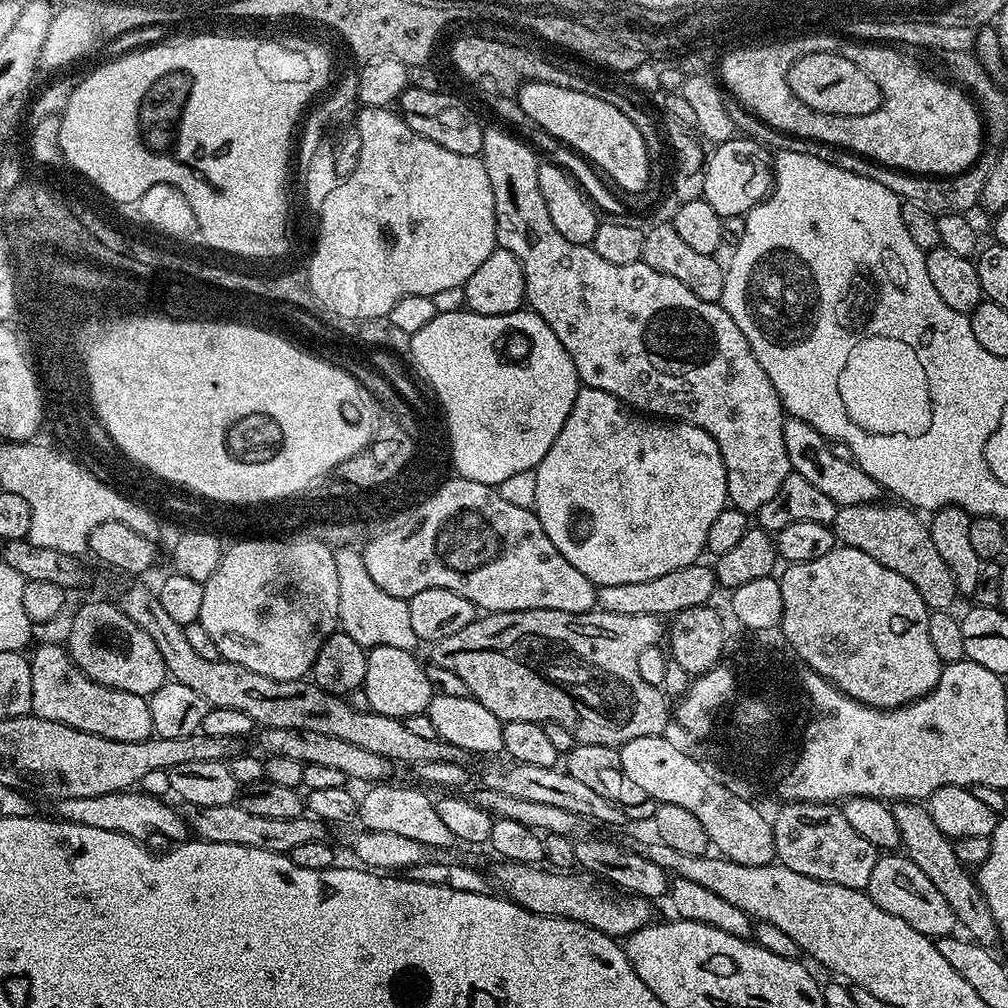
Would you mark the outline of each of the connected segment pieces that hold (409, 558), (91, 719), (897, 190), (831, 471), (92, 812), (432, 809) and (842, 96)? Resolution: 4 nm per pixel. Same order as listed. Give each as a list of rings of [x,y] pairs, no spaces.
[[[473,480],[451,483],[442,488],[440,492],[436,493],[436,496],[432,496],[432,499],[428,500],[428,503],[423,504],[423,507],[419,507],[417,511],[411,512],[410,517],[403,519],[395,531],[388,532],[387,536],[380,537],[371,547],[364,544],[362,555],[366,571],[378,587],[386,594],[394,595],[398,599],[406,601],[414,594],[418,594],[418,590],[441,588],[442,590],[454,590],[454,594],[462,594],[462,598],[466,598],[470,603],[475,604],[477,609],[483,610],[485,613],[521,612],[535,608],[566,610],[567,612],[590,612],[597,607],[597,585],[592,584],[590,578],[586,578],[586,574],[582,574],[582,570],[574,570],[574,566],[570,566],[570,562],[566,562],[566,558],[562,558],[558,546],[554,546],[554,542],[550,542],[550,538],[545,534],[542,522],[536,516],[535,511],[522,506],[510,506],[510,502],[506,502],[506,498],[502,498],[500,491],[493,485],[482,485]]]
[[[44,644],[36,653],[31,653],[30,663],[32,712],[35,715],[118,742],[138,742],[153,735],[147,699],[94,682],[76,667],[72,657],[68,655],[67,647]]]
[[[788,136],[788,144],[783,144],[779,151],[793,152],[794,154],[810,154],[814,158],[822,158],[842,170],[850,170],[862,178],[870,178],[874,182],[882,182],[886,190],[890,190],[894,195],[899,196],[901,201],[921,200],[929,208],[937,213],[963,212],[971,213],[972,207],[980,204],[980,188],[986,182],[990,167],[987,159],[981,158],[972,165],[966,172],[958,172],[954,176],[937,178],[934,176],[921,176],[910,172],[902,172],[895,168],[888,168],[885,164],[878,164],[866,156],[858,156],[854,152],[835,147],[831,144],[823,144],[817,140],[803,140],[797,136]]]
[[[795,418],[785,419],[784,441],[786,454],[792,463],[792,471],[802,474],[812,485],[818,486],[822,494],[829,495],[837,506],[858,506],[859,504],[874,504],[881,499],[882,489],[879,482],[870,478],[852,460],[836,458],[831,453],[831,443],[821,434],[813,424]]]
[[[139,790],[111,792],[105,796],[91,796],[90,798],[57,799],[55,815],[69,820],[72,824],[85,824],[102,830],[121,832],[123,836],[133,838],[141,835],[139,833],[141,824],[142,827],[149,828],[150,831],[157,832],[158,835],[165,836],[168,840],[176,840],[172,842],[187,841],[190,829],[185,823],[185,817],[180,812],[176,813],[167,804],[168,802],[167,799],[158,796],[147,796],[145,792]]]
[[[376,782],[363,797],[358,800],[358,820],[369,832],[387,830],[390,834],[403,834],[405,838],[414,838],[414,842],[422,842],[429,850],[453,847],[457,843],[454,834],[438,818],[436,800],[428,797],[420,788],[399,788],[392,782]]]
[[[808,50],[797,55],[788,67],[788,81],[799,100],[822,114],[865,116],[876,112],[882,103],[878,82],[865,68],[859,68],[836,50]]]

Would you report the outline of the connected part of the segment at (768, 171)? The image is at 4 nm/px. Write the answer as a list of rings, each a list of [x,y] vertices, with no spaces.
[[[743,134],[731,140],[724,140],[711,149],[704,165],[704,195],[703,200],[710,202],[719,216],[747,216],[750,209],[758,206],[771,193],[774,187],[774,164],[770,159],[769,149]]]

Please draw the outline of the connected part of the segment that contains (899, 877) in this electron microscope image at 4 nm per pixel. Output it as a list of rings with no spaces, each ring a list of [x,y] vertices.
[[[896,854],[881,855],[874,870],[870,870],[870,882],[866,889],[869,898],[878,906],[882,906],[886,914],[894,914],[894,918],[902,918],[906,926],[914,926],[918,934],[929,938],[953,935],[957,931],[958,923],[941,891],[907,856],[892,855]]]

